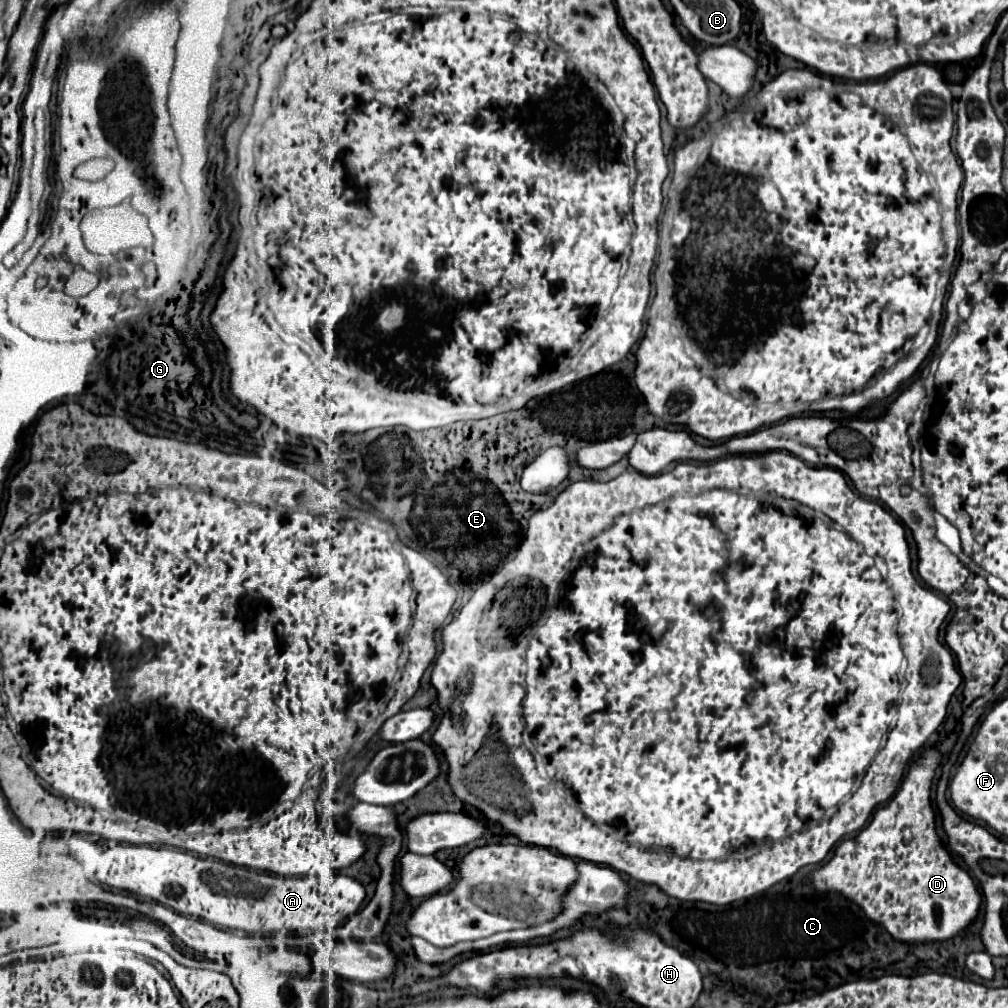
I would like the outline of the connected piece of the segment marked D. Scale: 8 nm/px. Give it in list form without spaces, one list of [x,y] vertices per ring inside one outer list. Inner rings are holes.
[[[936,749],[926,751],[910,769],[910,775],[904,779],[900,791],[892,797],[892,801],[878,809],[866,829],[862,829],[856,837],[846,839],[838,845],[832,861],[812,873],[812,885],[818,891],[840,891],[848,899],[856,901],[866,917],[874,923],[884,925],[884,929],[904,943],[930,943],[930,941],[946,941],[964,931],[974,917],[978,915],[982,897],[972,881],[972,877],[960,869],[944,843],[936,835],[934,813],[930,805],[930,781],[934,777],[934,769],[940,765],[940,753]],[[874,853],[874,869],[884,869],[884,877],[866,875],[866,863],[870,865],[870,855]]]

